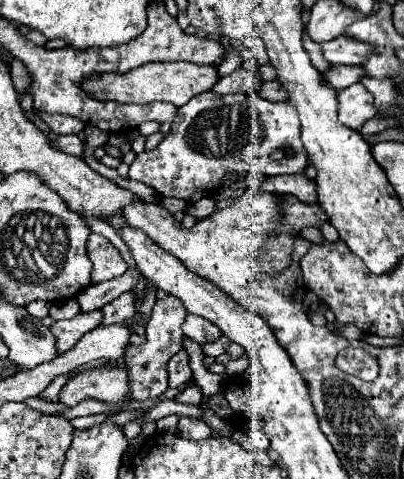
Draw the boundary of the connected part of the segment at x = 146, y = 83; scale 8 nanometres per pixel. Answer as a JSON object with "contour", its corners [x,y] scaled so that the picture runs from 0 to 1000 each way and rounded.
{"contour":[[[371,129],[342,138],[312,154],[252,154],[233,159],[208,171],[208,188],[228,192],[243,209],[287,209],[287,213],[337,213],[337,217],[371,217],[371,213],[426,213],[431,221],[455,221],[475,200],[525,188],[540,171],[540,146],[530,138],[490,138],[475,129]]]}

